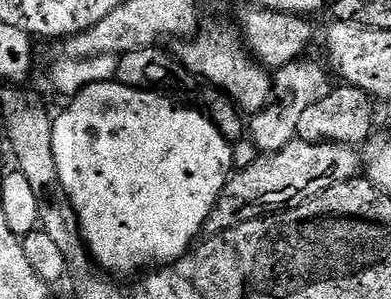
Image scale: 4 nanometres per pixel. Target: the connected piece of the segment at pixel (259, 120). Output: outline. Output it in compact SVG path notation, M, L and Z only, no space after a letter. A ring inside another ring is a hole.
M300 58L285 67L278 69L272 79L271 101L262 111L254 113L249 120L249 139L260 153L266 154L281 150L289 142L293 142L299 135L301 114L330 94L333 78L330 71L315 60Z

